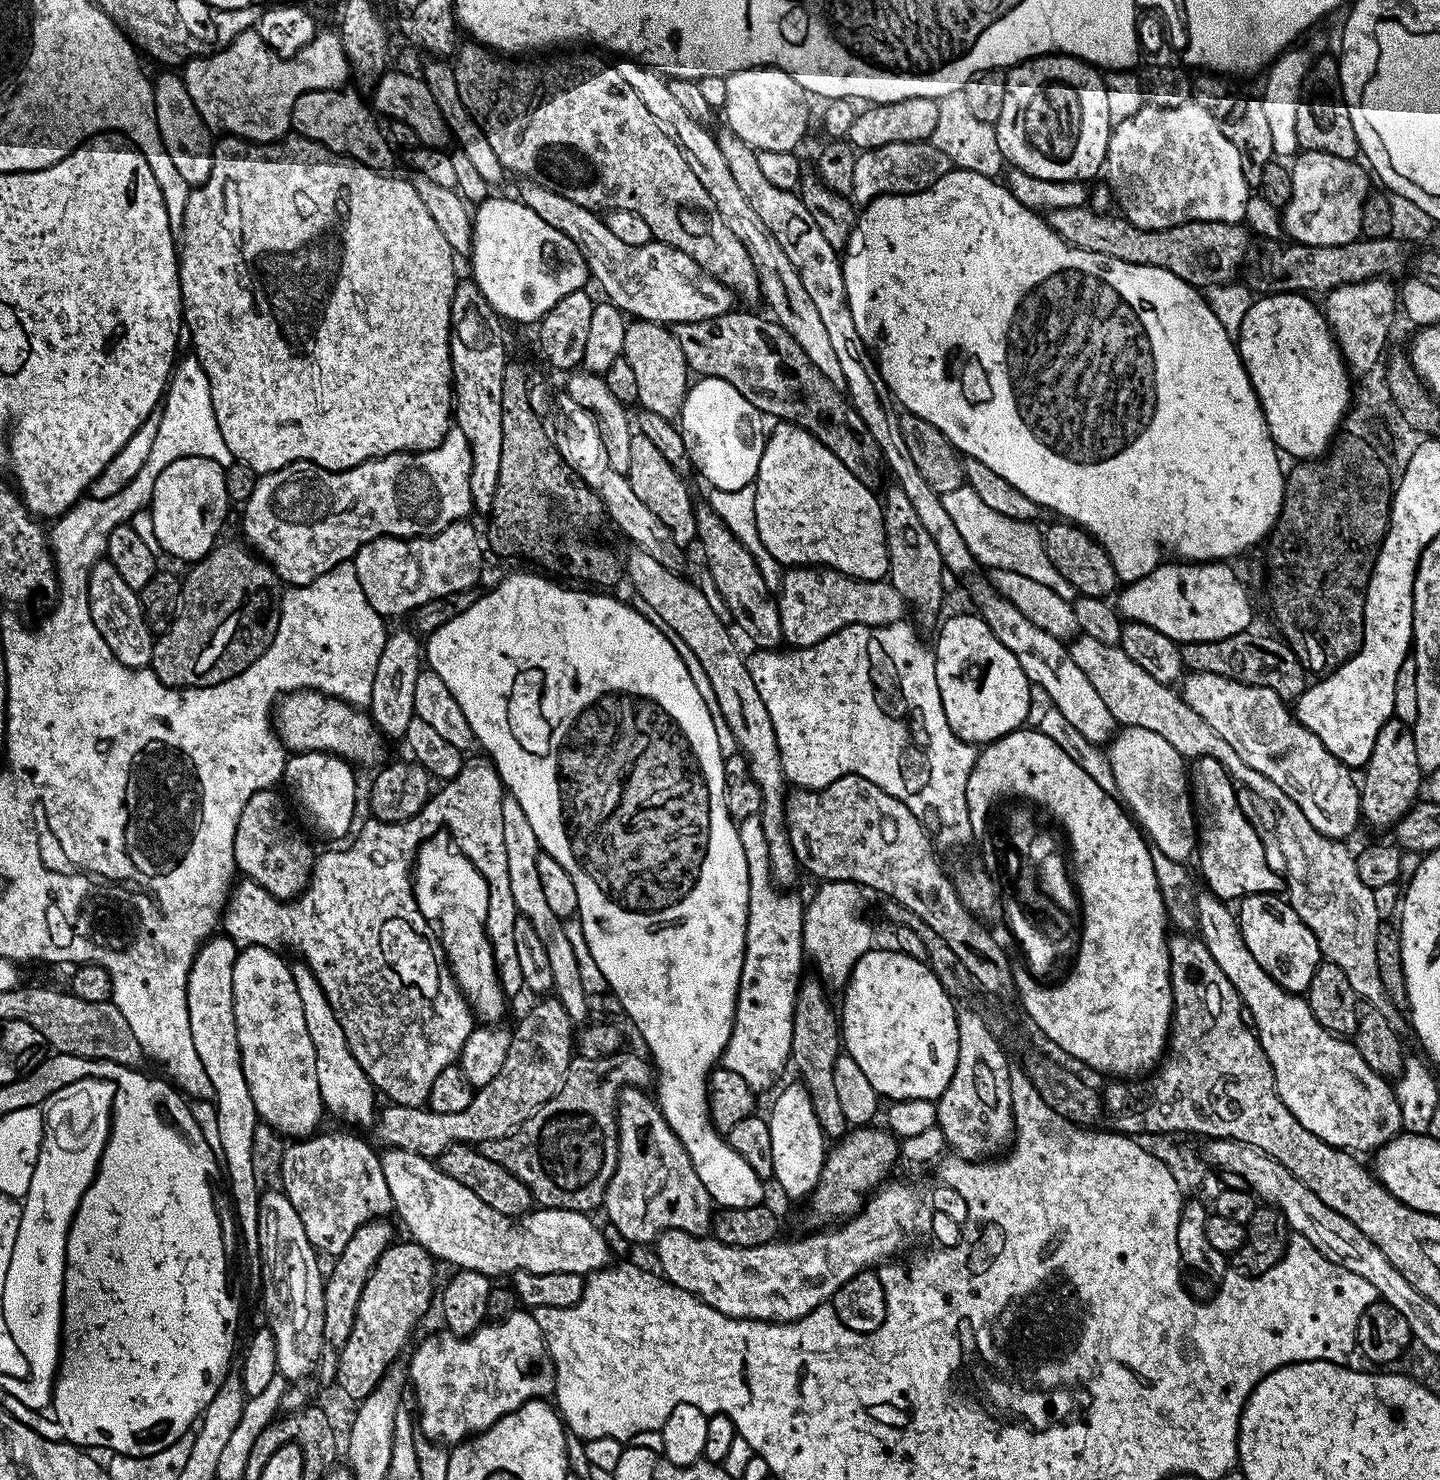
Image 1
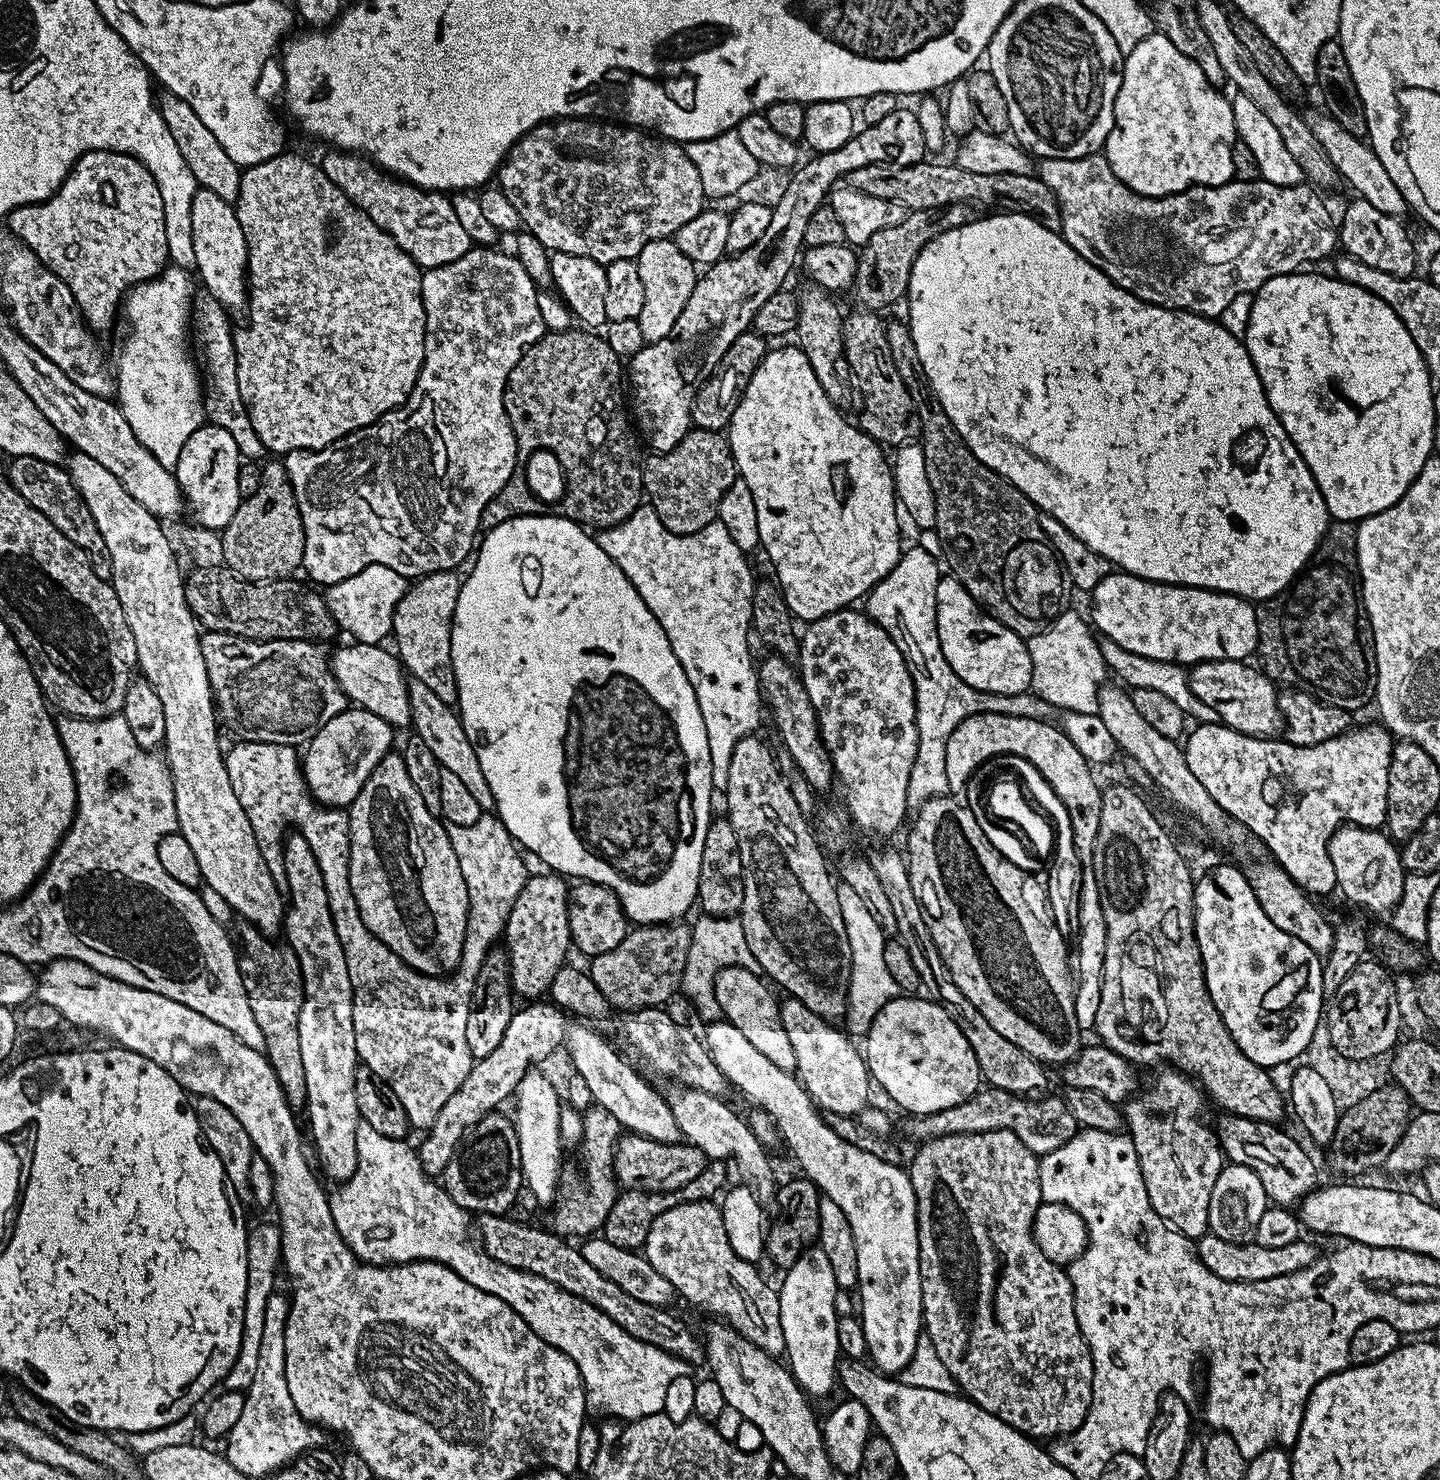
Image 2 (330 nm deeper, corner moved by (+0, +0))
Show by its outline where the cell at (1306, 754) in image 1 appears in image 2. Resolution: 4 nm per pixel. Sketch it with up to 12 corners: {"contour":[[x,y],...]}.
{"contour":[[1383,831],[1330,838],[1339,895],[1391,913],[1406,873]]}

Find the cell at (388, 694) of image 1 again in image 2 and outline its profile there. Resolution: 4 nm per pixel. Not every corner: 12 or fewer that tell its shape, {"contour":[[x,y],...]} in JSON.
{"contour":[[399,751],[347,813],[364,925],[455,972],[467,881]]}

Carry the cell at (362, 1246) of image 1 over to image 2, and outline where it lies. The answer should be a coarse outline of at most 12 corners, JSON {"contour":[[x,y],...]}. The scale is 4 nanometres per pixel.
{"contour":[[552,1002],[513,1013],[418,1144],[443,1175],[465,1132],[515,1093],[533,1061],[563,1047]]}

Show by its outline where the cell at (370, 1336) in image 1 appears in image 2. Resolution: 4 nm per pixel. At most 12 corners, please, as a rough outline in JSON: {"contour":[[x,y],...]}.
{"contour":[[479,1217],[483,1251],[590,1302],[632,1337],[702,1366],[672,1311],[631,1297],[547,1227]]}

